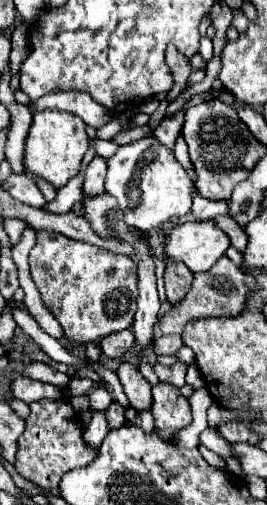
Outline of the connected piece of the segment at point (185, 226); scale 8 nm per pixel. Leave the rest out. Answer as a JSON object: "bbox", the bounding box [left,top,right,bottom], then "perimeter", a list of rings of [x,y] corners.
{"bbox":[165,220,229,272],"perimeter":[[[211,220],[205,222],[183,222],[177,224],[165,242],[165,254],[171,260],[181,260],[193,272],[207,272],[229,248],[229,236]]]}

